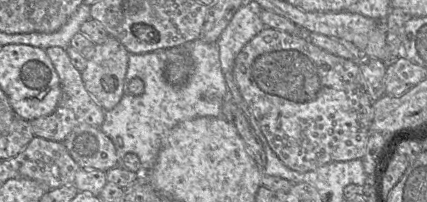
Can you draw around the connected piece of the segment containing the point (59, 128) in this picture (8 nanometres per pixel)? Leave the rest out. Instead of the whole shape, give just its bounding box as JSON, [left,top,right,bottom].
[29,47,105,142]

